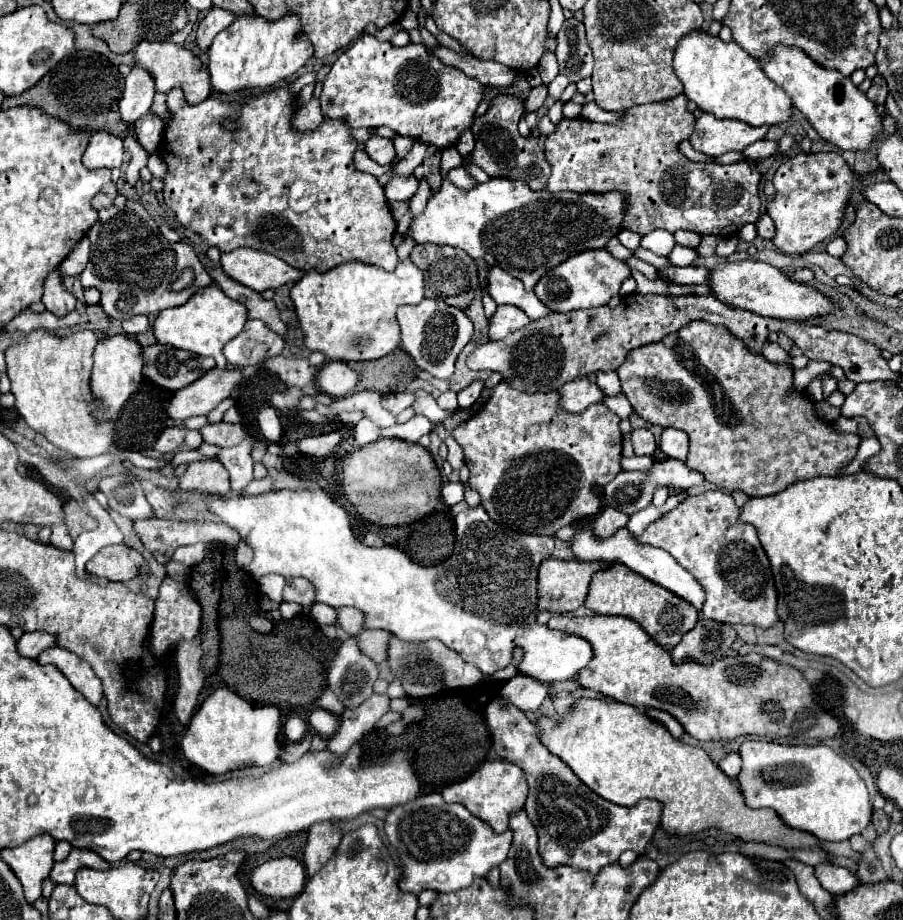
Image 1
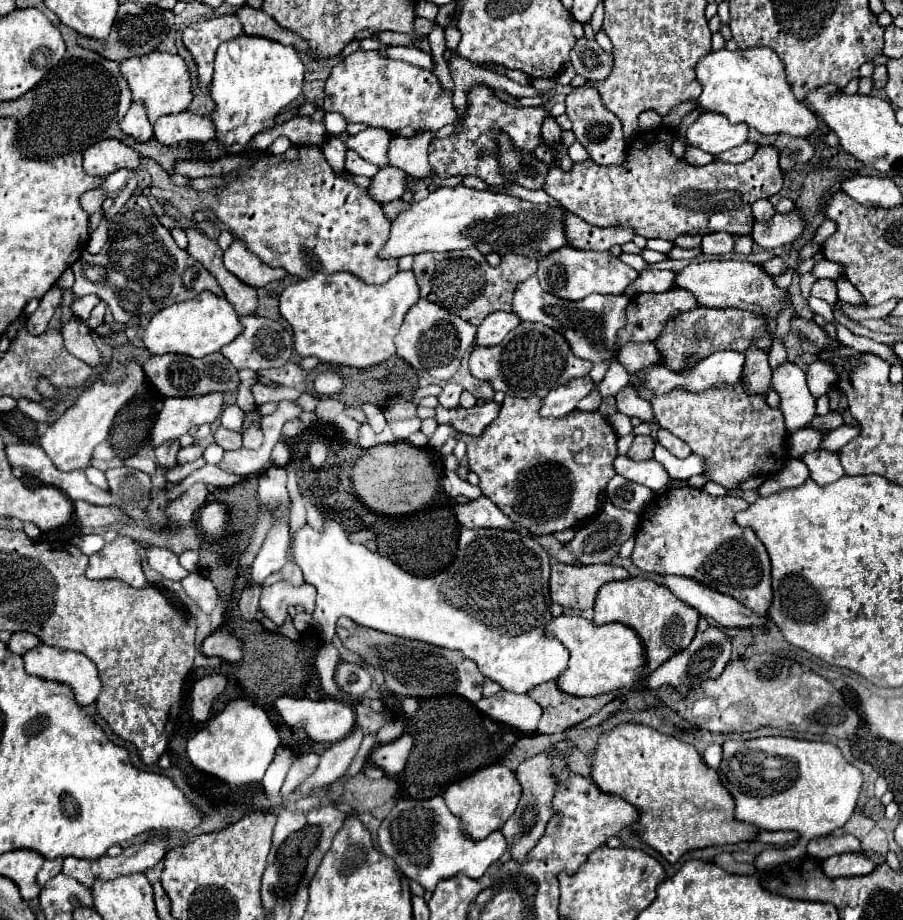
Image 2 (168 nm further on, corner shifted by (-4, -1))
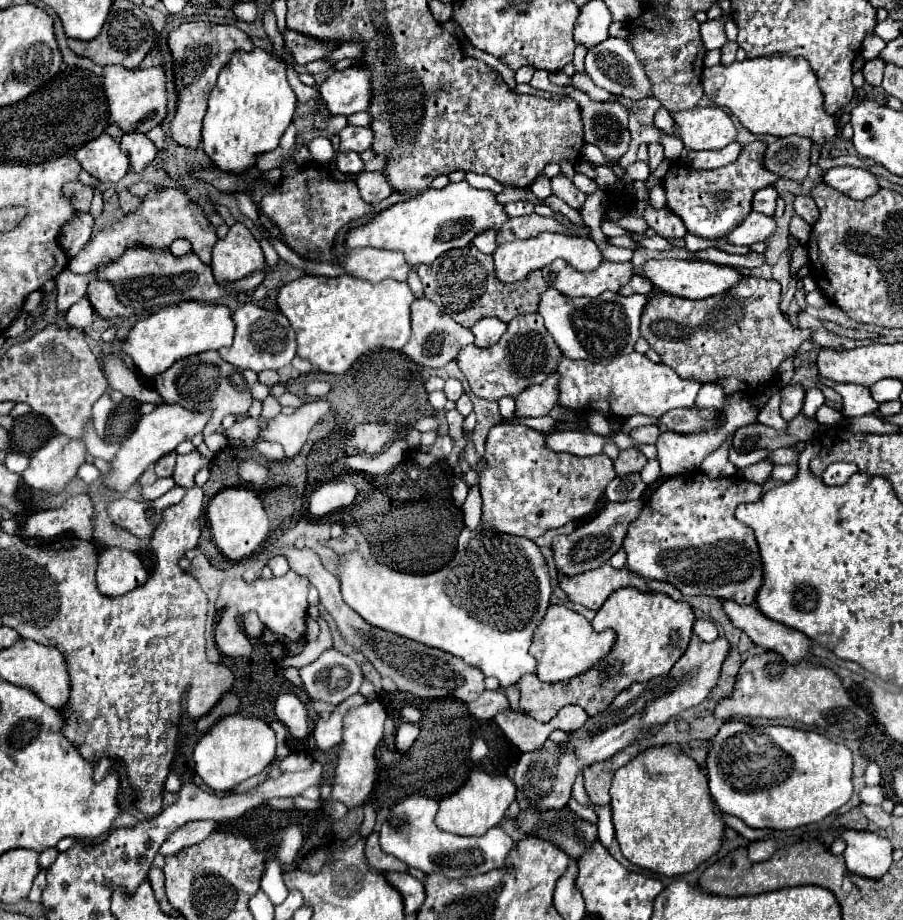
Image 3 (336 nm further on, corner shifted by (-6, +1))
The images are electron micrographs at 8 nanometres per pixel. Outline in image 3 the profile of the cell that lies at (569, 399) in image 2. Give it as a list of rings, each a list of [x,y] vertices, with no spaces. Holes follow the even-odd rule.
[[[554,374],[542,384],[530,386],[526,392],[516,396],[518,416],[546,416],[554,406],[558,406],[560,396],[560,376]]]

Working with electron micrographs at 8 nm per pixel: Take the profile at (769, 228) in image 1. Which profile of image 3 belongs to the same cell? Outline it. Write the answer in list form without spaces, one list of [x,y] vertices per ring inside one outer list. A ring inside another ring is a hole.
[[[770,186],[770,188],[762,188],[754,194],[754,200],[752,200],[752,208],[756,212],[762,212],[766,216],[774,216],[774,208],[776,208],[776,200],[778,200],[778,194],[776,190]]]

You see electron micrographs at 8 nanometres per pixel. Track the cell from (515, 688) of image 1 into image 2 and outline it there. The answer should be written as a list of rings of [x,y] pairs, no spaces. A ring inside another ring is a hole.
[[[500,690],[492,698],[482,698],[474,704],[480,712],[488,714],[492,720],[518,728],[522,732],[534,734],[538,720],[542,716],[540,706],[528,694],[514,694]]]

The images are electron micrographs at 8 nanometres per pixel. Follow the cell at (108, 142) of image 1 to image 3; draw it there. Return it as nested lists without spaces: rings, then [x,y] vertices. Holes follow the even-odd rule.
[[[108,134],[98,136],[90,144],[76,152],[76,160],[86,172],[90,172],[100,182],[116,184],[130,170],[130,156],[120,148],[120,142]]]

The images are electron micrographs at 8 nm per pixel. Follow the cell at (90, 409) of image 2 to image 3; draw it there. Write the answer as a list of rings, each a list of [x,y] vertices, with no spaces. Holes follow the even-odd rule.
[[[56,434],[34,452],[22,478],[34,490],[60,492],[86,462],[86,454],[84,440]]]

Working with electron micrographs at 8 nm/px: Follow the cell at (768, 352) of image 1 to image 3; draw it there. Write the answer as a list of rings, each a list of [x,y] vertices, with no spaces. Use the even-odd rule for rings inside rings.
[[[788,384],[780,388],[780,414],[786,422],[802,412],[806,390],[800,384]]]

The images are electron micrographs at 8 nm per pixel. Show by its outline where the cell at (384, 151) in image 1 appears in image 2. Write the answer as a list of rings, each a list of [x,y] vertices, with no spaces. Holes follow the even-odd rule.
[[[366,128],[354,136],[348,136],[346,140],[348,150],[354,150],[364,160],[376,166],[388,164],[388,156],[386,156],[388,144],[390,144],[390,134],[386,130],[372,130],[372,128]]]

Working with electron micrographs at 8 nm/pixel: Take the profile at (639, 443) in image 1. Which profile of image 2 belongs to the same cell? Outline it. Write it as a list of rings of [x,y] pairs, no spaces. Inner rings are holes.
[[[636,436],[630,450],[626,452],[626,456],[632,460],[648,460],[648,458],[652,458],[652,450],[654,450],[652,436]]]

